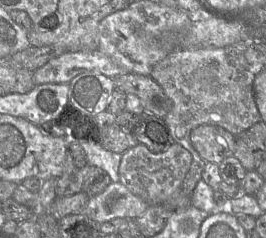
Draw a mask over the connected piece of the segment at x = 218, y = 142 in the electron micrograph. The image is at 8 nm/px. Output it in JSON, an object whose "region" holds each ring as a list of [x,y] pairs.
{"region":[[[216,125],[196,126],[190,133],[190,142],[205,162],[217,165],[235,151],[235,136]]]}

